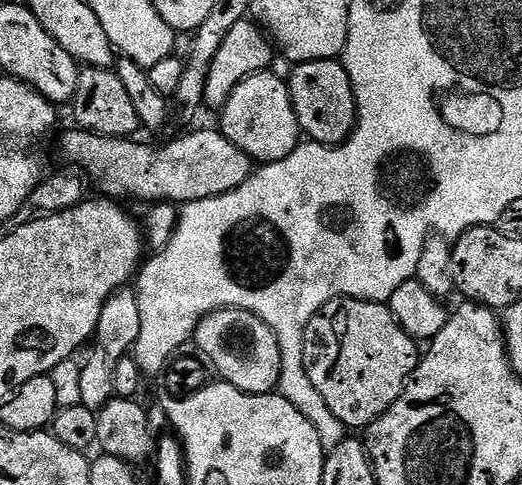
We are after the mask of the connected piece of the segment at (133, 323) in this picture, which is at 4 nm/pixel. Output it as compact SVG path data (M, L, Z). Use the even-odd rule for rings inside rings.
M121 289L116 291L102 305L102 317L98 317L92 352L88 360L84 359L79 378L82 399L80 406L91 411L100 412L110 400L117 398L114 389L114 372L118 369L118 361L135 348L138 333L142 330L142 312L138 309L138 297L135 290Z

